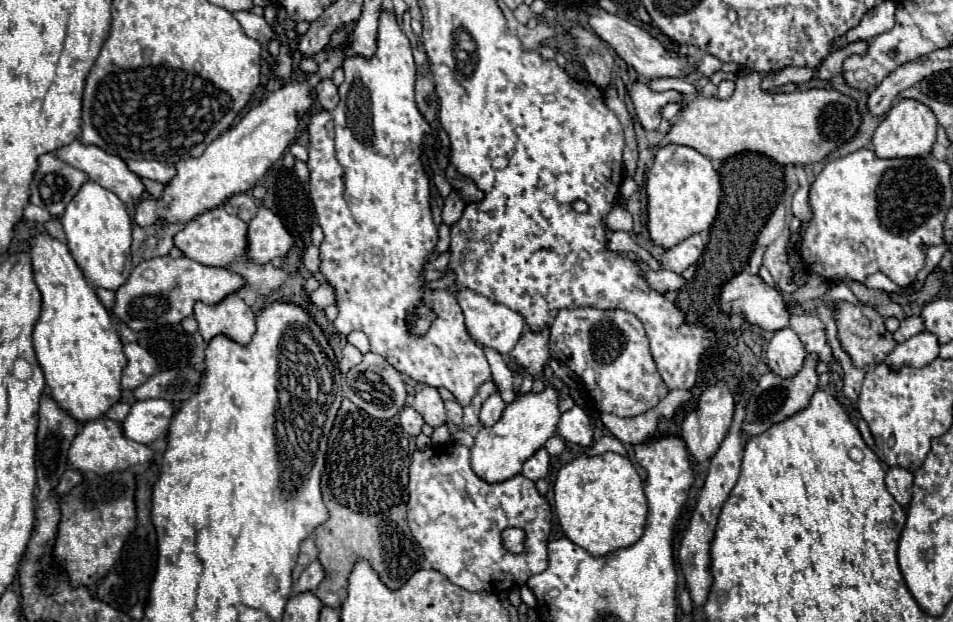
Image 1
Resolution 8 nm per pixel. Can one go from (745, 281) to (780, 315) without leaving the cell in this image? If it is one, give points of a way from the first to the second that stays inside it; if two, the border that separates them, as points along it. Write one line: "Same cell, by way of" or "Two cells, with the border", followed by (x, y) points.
Same cell, by way of (747, 290), (774, 307)

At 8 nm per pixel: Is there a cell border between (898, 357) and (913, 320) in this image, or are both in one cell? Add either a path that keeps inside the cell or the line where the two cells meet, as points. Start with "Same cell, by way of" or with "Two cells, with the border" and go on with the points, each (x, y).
Two cells, with the border (897, 343), (903, 343), (904, 341), (906, 341), (906, 339), (910, 339), (910, 337), (918, 335), (918, 333), (922, 333), (922, 331), (925, 330)

